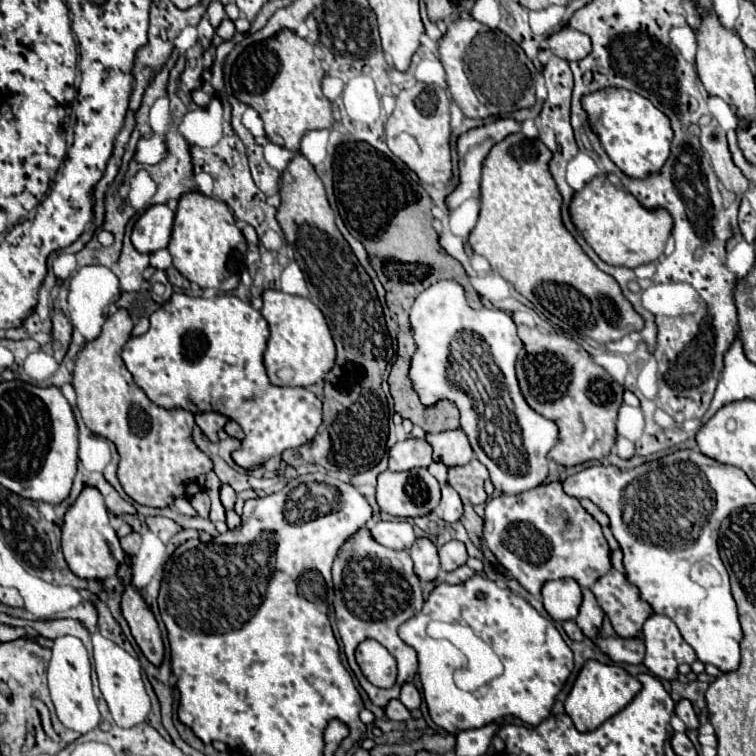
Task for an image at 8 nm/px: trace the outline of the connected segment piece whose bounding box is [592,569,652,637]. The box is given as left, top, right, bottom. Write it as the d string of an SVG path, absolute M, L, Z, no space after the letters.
M610 569L592 589L598 605L610 617L612 627L620 637L642 637L640 625L644 625L644 617L652 615L652 609L640 601L636 587L628 583L624 573Z

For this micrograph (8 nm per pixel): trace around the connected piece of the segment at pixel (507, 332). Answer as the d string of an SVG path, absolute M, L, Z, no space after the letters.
M438 281L436 285L428 287L424 293L420 293L420 295L416 297L416 301L414 301L414 305L412 305L412 311L410 311L410 323L412 323L412 331L414 331L414 341L416 341L416 345L418 345L418 351L414 353L414 357L412 357L412 361L410 361L410 381L412 381L414 391L416 391L418 397L420 397L422 405L424 405L424 407L434 407L434 405L440 403L440 401L450 401L450 403L454 403L454 405L458 407L458 411L460 411L460 427L462 427L462 431L468 435L468 441L470 441L470 445L472 445L478 461L488 469L490 479L492 479L492 483L494 483L496 489L500 489L500 491L506 493L506 495L518 495L518 493L522 493L522 491L528 491L528 489L534 489L534 487L542 485L544 479L548 477L548 451L550 451L550 449L556 445L556 441L558 441L558 427L556 427L554 421L550 421L550 419L542 417L540 413L536 413L536 411L526 403L526 399L524 399L522 393L520 393L514 365L516 365L516 355L518 355L518 351L522 349L522 341L520 341L520 337L516 335L516 325L514 325L512 317L506 315L506 313L500 311L500 309L486 309L486 307L484 307L484 309L480 309L480 311L474 311L474 309L468 305L464 287L462 287L460 283L456 283L456 281Z

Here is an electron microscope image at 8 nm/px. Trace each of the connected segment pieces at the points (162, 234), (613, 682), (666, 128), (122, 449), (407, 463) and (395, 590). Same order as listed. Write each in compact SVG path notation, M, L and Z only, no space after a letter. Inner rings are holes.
M152 205L134 225L132 243L138 253L154 253L170 241L174 211L168 205Z
M586 661L578 679L572 685L570 695L566 697L564 707L566 707L566 713L570 715L570 719L574 721L576 729L586 733L586 731L598 729L608 717L612 717L620 709L624 709L624 705L628 705L628 701L632 701L632 697L636 697L638 691L640 691L640 681L630 677L622 667L602 665L598 661Z
M600 89L594 93L588 93L582 97L582 109L588 113L588 123L590 129L598 135L600 145L604 147L606 155L628 175L628 177L646 177L648 173L656 173L656 169L660 169L660 165L664 165L664 161L670 155L670 143L672 143L672 127L668 117L664 117L664 113L660 113L660 109L656 109L648 99L640 97L634 91L626 91L626 89Z
M126 309L108 317L98 339L86 343L78 353L72 385L86 427L94 435L112 441L120 453L116 475L126 495L138 505L164 509L178 497L192 499L204 491L204 475L212 471L212 461L192 439L194 415L184 409L158 407L134 383L120 357L124 343L130 339L130 331L132 321Z
M406 437L390 449L388 457L390 457L390 471L428 467L432 463L432 447L424 439Z
M360 529L352 541L346 541L336 555L336 561L332 565L332 575L334 575L334 609L336 609L336 625L340 639L344 643L344 651L348 657L348 663L352 671L356 673L360 685L368 693L370 701L378 707L386 707L386 703L394 697L400 695L400 687L406 681L412 681L418 669L416 661L416 651L406 645L398 637L398 627L414 617L422 609L422 591L420 591L420 581L412 569L412 559L408 551L396 551L388 549L376 541L372 541L368 529ZM364 639L376 639L380 645L388 647L390 655L398 663L398 681L390 689L380 689L374 687L358 669L354 661L354 651Z

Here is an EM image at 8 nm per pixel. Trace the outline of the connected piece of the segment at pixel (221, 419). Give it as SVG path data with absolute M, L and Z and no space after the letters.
M198 413L198 415L196 415L196 425L198 425L212 441L216 441L216 433L224 427L226 421L228 421L228 419L226 419L224 415L220 415L220 413Z

